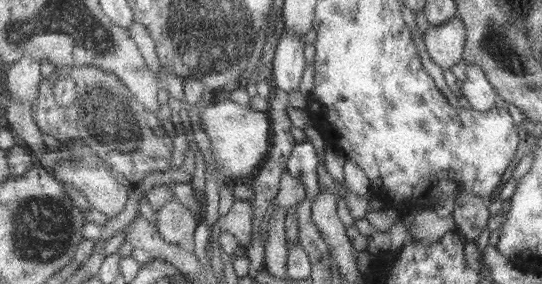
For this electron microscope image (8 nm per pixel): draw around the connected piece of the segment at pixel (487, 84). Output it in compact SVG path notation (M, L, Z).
M473 63L467 65L467 78L463 83L462 94L474 109L493 110L501 102L500 95L479 66L475 66Z

